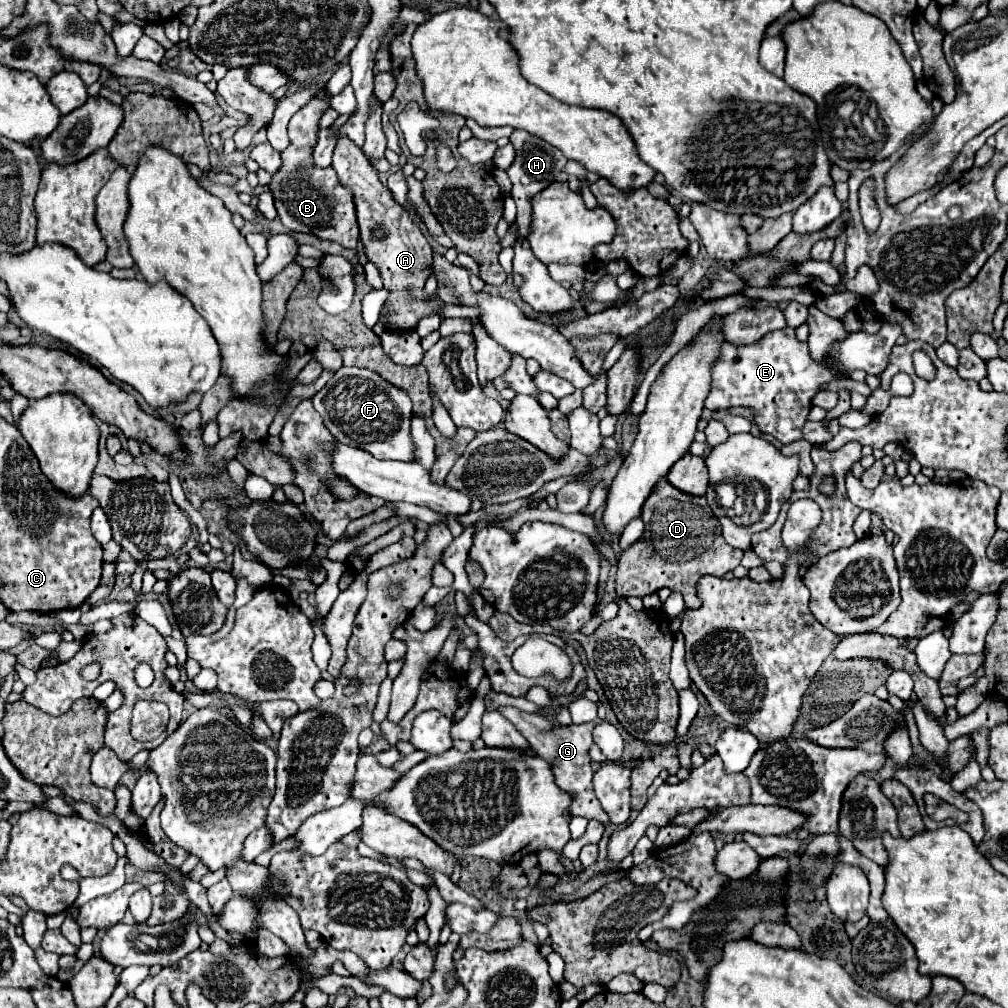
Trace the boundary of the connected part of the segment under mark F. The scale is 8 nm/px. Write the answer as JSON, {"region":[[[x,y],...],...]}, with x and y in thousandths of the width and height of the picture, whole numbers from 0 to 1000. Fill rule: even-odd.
{"region":[[[339,363],[310,399],[335,438],[367,448],[375,456],[411,456],[411,438],[407,433],[409,397],[399,385],[387,381],[373,369]]]}

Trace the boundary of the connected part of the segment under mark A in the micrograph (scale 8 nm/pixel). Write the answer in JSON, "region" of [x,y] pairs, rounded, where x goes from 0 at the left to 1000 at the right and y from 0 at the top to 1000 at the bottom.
{"region":[[[337,137],[331,147],[331,159],[329,167],[333,169],[337,181],[351,188],[351,200],[353,200],[353,212],[357,222],[357,240],[361,244],[361,252],[365,260],[369,260],[381,280],[381,286],[387,290],[379,312],[377,321],[395,331],[403,331],[407,327],[413,327],[415,319],[423,313],[435,312],[438,313],[440,300],[435,292],[423,292],[421,280],[427,270],[427,240],[419,232],[417,224],[409,218],[409,214],[389,196],[389,190],[375,179],[373,169],[367,165],[365,157],[359,153],[357,147],[345,137]]]}

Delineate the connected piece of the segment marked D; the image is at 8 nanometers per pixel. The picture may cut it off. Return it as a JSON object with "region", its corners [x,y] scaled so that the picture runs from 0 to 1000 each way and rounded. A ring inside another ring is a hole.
{"region":[[[655,476],[639,498],[637,516],[639,530],[627,542],[623,542],[613,556],[613,591],[641,591],[657,583],[665,583],[679,589],[681,603],[694,603],[696,595],[690,589],[692,575],[702,569],[716,573],[736,556],[736,546],[726,544],[716,534],[712,514],[708,508],[704,508],[700,494],[679,490],[661,476]]]}

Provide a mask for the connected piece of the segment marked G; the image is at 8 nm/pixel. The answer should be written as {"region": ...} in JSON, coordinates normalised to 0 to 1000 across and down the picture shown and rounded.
{"region":[[[508,700],[496,702],[496,706],[498,706],[498,710],[502,710],[514,722],[514,726],[518,726],[518,730],[526,736],[528,744],[534,746],[534,750],[540,752],[548,760],[550,776],[554,778],[556,784],[560,784],[562,788],[567,790],[567,798],[563,802],[563,808],[565,810],[577,810],[581,813],[593,813],[597,819],[603,819],[605,812],[601,810],[601,806],[593,798],[593,792],[589,790],[589,784],[587,784],[589,765],[583,750],[584,743],[589,737],[587,722],[589,722],[591,716],[554,720],[554,718],[546,718],[540,710],[522,708],[522,706],[518,706],[514,702],[508,702]]]}

